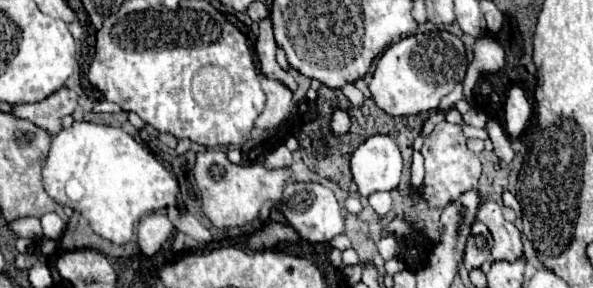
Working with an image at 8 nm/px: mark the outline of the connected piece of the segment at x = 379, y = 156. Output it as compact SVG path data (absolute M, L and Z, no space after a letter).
M378 134L362 142L350 156L350 168L360 196L394 190L402 174L402 156L390 136Z

